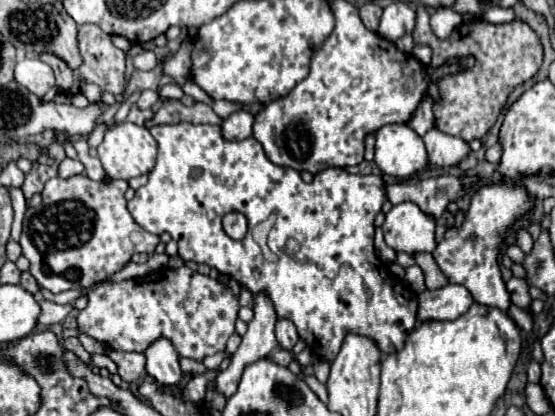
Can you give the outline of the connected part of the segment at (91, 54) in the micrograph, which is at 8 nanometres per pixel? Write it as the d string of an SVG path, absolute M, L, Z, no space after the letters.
M86 23L78 27L78 49L82 57L82 65L74 69L74 87L82 91L82 83L96 83L100 91L110 91L114 95L124 93L126 81L124 81L124 71L126 71L126 53L114 47L112 37L104 33L98 25Z

